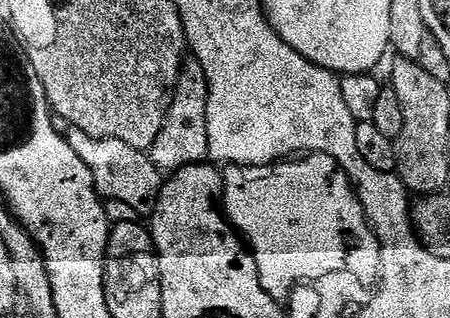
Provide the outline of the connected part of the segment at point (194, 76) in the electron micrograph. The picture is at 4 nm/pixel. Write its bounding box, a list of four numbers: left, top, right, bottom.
[148,57,209,173]

